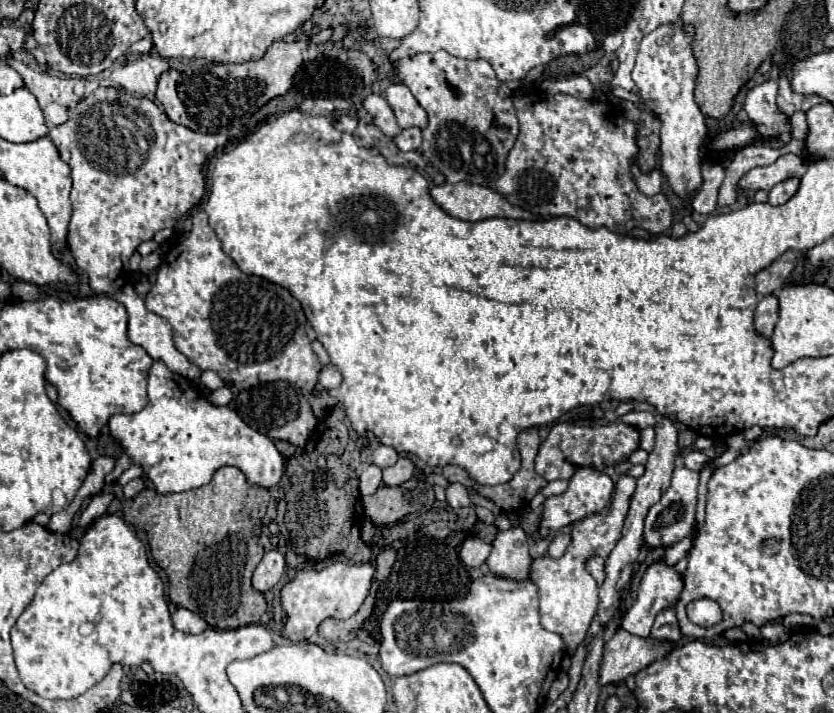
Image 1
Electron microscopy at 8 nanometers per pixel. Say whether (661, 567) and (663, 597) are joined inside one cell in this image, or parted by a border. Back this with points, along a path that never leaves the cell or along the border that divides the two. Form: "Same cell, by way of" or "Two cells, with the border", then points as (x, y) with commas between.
Same cell, by way of (666, 592)

